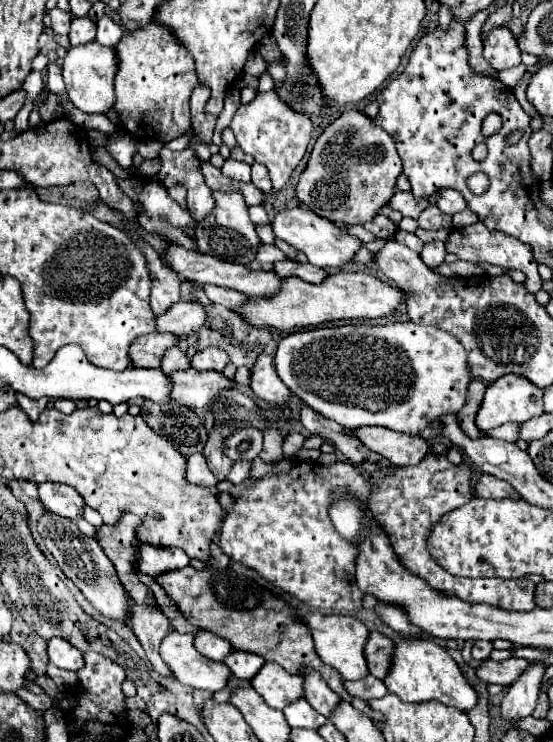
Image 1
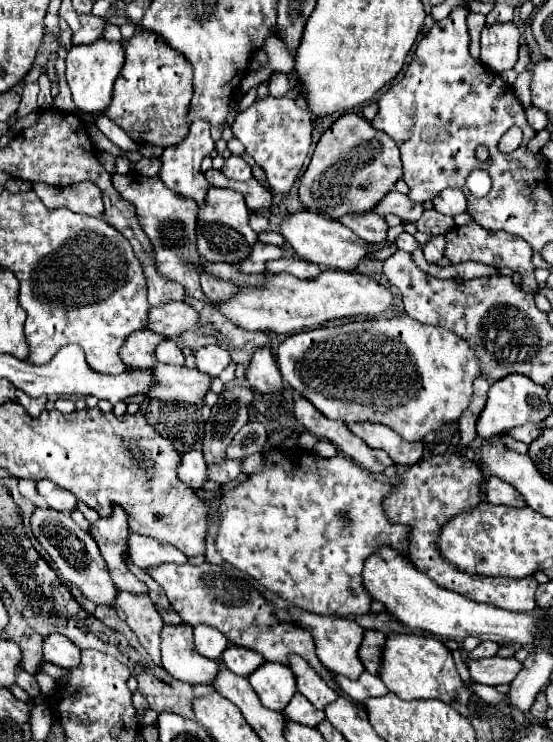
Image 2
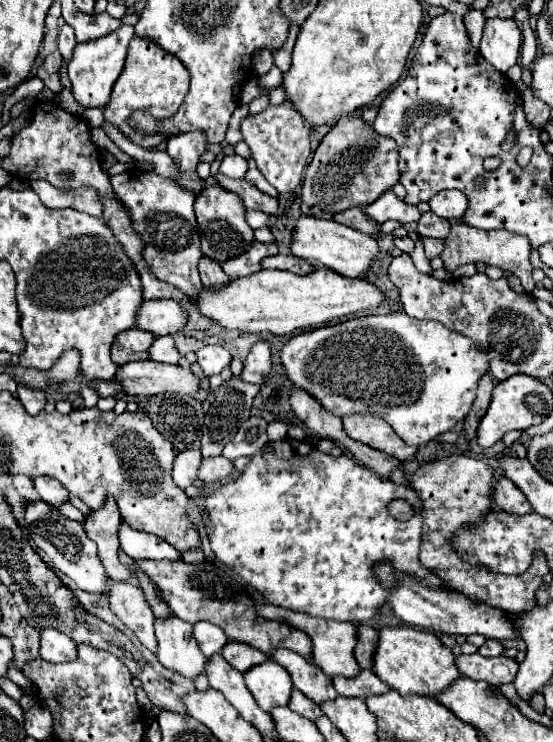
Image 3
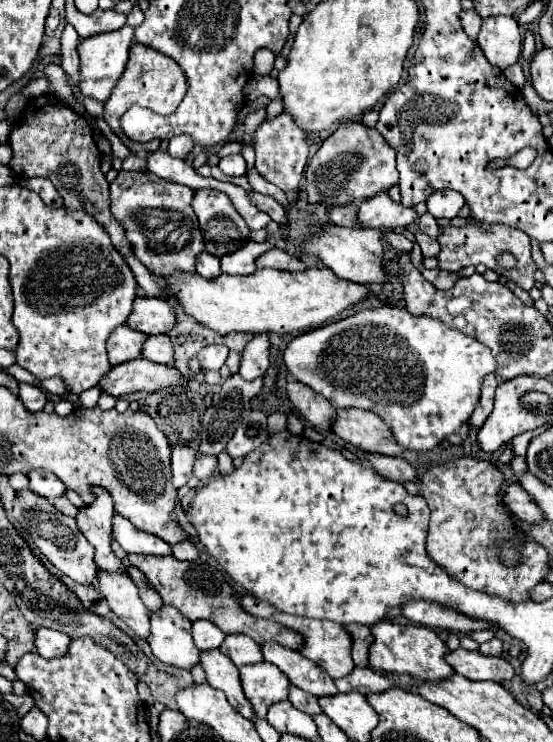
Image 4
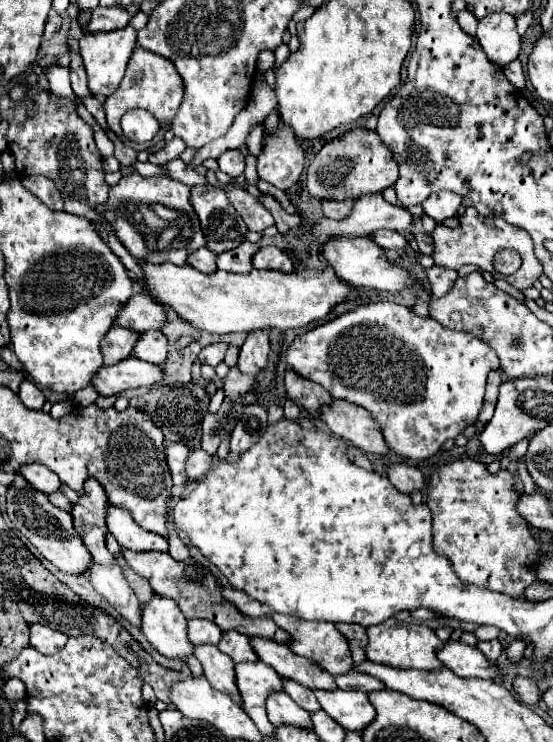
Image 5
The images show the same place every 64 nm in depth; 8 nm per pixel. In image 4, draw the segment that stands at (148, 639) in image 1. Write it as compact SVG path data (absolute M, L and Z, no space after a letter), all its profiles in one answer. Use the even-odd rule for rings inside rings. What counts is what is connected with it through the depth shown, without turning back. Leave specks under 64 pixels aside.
M100 570L98 574L98 590L108 600L110 610L122 618L138 638L148 638L150 628L150 610L144 608L140 594L136 592L136 584L132 584L128 574L110 574Z

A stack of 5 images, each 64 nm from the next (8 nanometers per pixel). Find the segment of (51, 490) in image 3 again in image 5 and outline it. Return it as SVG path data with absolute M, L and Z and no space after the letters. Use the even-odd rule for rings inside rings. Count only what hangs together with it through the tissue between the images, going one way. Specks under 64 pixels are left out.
M40 464L24 466L24 468L20 468L20 474L28 480L28 484L30 484L32 488L40 490L40 492L46 494L46 496L50 496L52 492L58 492L60 486L62 486L60 478L58 478L52 470L44 468L44 466L40 466Z

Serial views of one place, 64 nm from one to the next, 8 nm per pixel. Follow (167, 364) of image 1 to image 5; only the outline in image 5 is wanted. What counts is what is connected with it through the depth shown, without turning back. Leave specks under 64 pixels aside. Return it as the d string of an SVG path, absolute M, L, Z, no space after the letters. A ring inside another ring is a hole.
M160 330L144 332L134 346L134 354L136 358L150 364L164 364L164 360L168 358L168 340Z

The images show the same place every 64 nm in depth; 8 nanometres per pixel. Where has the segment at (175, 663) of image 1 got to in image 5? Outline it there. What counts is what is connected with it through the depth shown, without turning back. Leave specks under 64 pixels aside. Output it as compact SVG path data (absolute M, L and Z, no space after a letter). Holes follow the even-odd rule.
M158 594L144 606L142 632L152 648L170 660L186 662L194 654L194 644L188 640L188 620L172 600Z

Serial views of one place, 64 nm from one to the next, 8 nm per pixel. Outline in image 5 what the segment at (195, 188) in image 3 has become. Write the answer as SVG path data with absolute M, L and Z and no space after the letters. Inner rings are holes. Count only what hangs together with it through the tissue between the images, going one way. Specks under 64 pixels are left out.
M172 138L172 140L166 144L166 148L162 148L160 152L156 152L156 154L150 156L150 162L154 162L154 164L162 164L162 162L174 160L174 158L178 158L178 156L184 152L184 148L186 148L184 140L180 140L180 138Z

